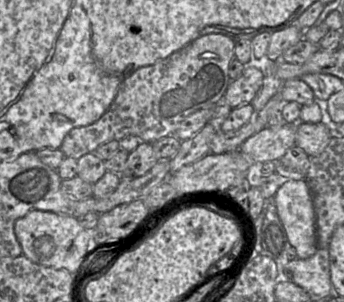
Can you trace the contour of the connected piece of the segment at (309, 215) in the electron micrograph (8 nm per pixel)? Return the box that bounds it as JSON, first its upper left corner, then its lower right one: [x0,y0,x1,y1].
[273,180,319,259]

